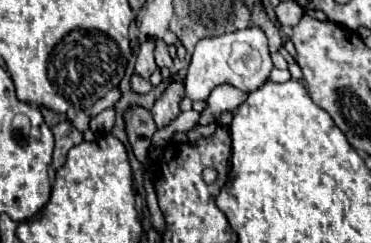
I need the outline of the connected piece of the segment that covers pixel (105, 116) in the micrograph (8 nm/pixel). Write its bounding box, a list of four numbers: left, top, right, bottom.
[91,108,115,134]

